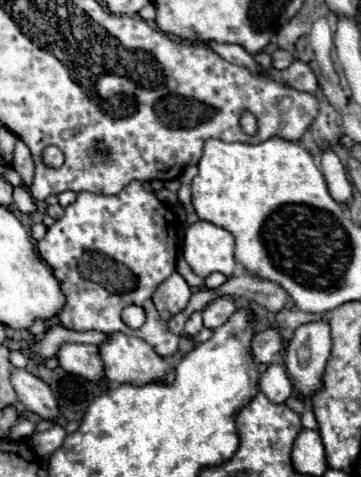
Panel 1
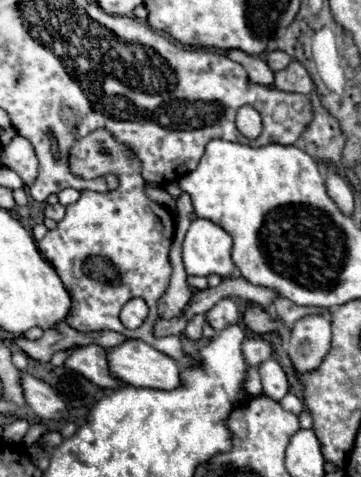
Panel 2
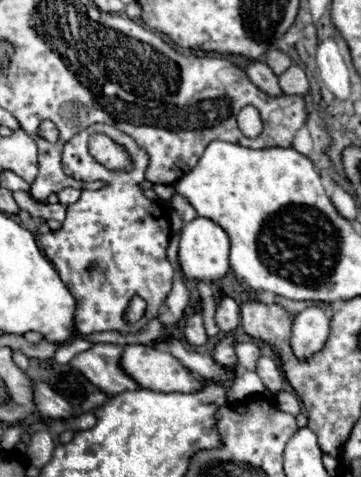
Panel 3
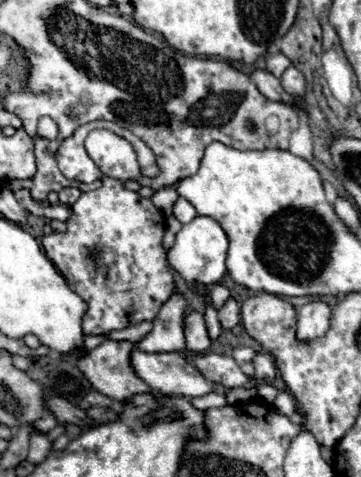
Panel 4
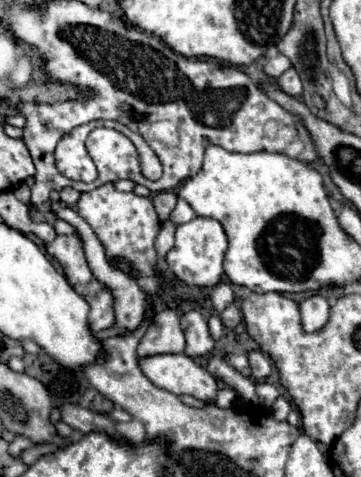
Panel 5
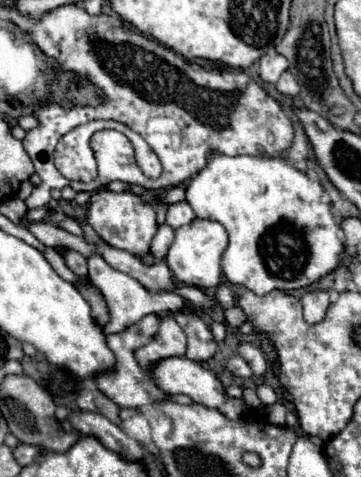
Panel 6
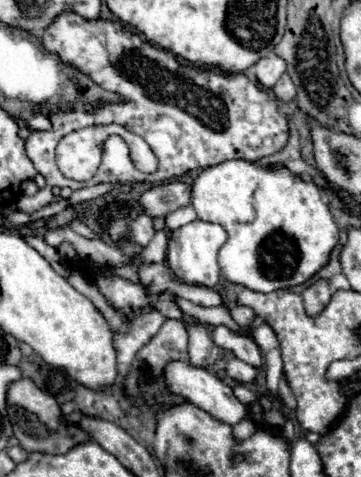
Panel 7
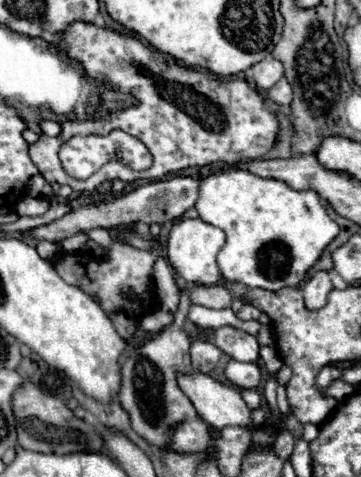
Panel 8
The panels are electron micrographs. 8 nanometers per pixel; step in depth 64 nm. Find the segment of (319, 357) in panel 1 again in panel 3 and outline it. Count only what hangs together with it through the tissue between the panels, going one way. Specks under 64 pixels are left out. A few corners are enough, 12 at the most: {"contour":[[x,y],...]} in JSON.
{"contour":[[318,306],[294,318],[290,346],[300,362],[324,348],[330,320]]}

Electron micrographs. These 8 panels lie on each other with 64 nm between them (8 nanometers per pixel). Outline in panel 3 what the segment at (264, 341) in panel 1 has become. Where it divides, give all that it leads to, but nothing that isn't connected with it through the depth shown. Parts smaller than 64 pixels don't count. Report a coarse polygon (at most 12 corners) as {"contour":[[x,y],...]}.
{"contour":[[254,342],[236,346],[238,364],[254,370],[260,348]]}

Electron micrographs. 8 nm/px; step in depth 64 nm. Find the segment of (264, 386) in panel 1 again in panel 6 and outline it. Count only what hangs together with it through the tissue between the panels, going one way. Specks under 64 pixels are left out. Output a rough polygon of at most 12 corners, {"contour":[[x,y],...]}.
{"contour":[[242,344],[240,356],[254,376],[264,376],[268,358],[258,346]]}

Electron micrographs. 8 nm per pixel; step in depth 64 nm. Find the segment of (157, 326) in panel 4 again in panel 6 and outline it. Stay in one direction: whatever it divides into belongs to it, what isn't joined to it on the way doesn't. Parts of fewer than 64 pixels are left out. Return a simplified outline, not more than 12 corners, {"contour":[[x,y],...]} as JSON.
{"contour":[[164,316],[154,338],[136,350],[146,372],[168,356],[184,356],[186,334]]}

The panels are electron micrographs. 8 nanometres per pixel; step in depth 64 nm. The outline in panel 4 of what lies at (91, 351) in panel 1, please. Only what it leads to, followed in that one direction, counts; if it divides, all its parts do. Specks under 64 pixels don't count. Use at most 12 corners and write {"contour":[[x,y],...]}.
{"contour":[[104,340],[76,360],[98,392],[124,402],[152,392],[132,342]]}

